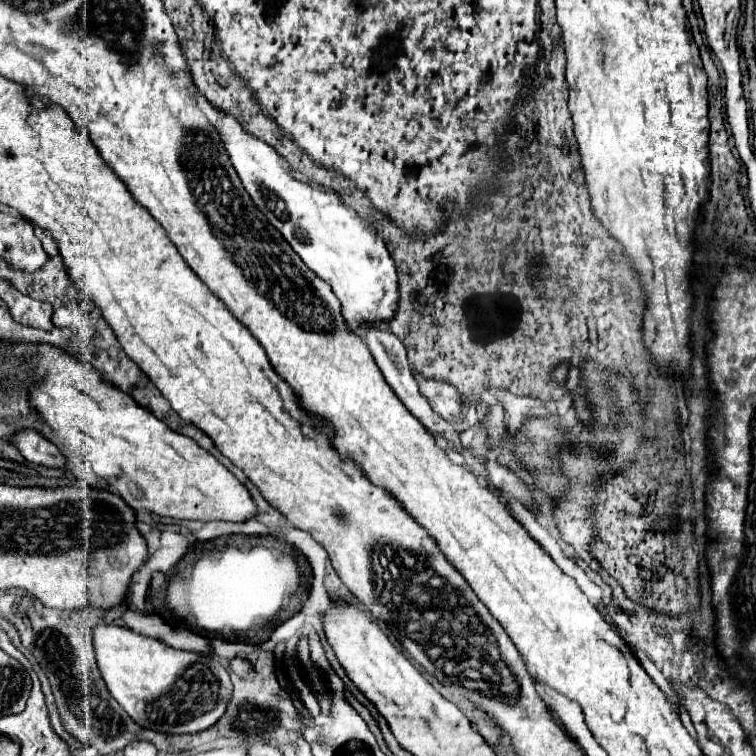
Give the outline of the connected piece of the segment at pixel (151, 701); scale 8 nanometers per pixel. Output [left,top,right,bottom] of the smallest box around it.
[92,623,232,733]

